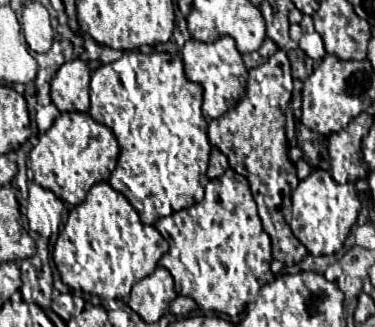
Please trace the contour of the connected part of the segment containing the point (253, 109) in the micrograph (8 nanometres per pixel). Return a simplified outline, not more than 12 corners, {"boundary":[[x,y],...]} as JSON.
{"boundary":[[285,51],[249,71],[247,95],[209,123],[247,177],[273,257],[309,253],[289,227],[293,171]]}

